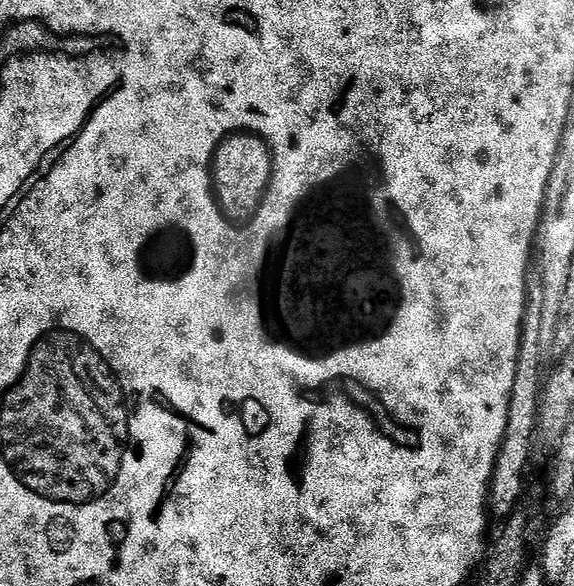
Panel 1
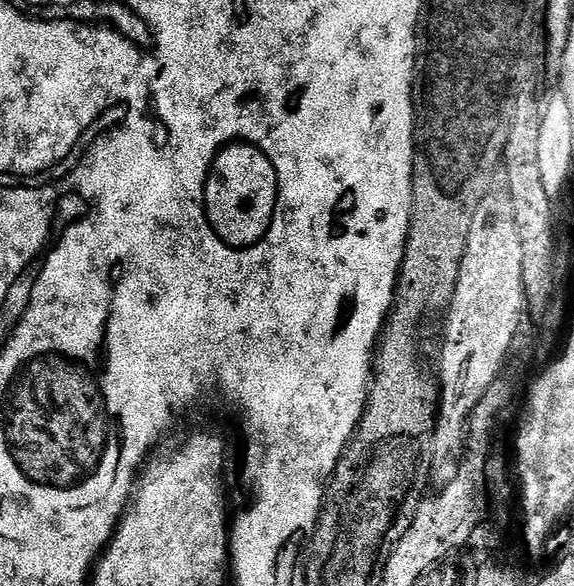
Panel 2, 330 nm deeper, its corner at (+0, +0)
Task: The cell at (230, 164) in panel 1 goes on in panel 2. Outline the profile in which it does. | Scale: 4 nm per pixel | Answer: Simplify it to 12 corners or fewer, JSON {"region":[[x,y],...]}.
{"region":[[229,144],[204,191],[208,224],[231,248],[272,225],[277,171]]}

